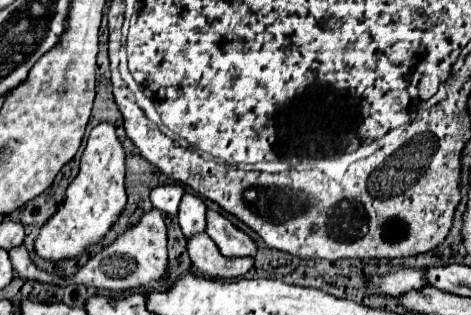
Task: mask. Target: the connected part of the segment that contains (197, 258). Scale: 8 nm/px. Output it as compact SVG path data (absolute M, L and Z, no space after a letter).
M208 234L200 236L190 236L186 242L188 256L194 264L194 268L208 278L218 278L218 280L230 280L236 276L244 276L252 266L252 258L226 258L220 256L220 250L216 244L212 244Z

